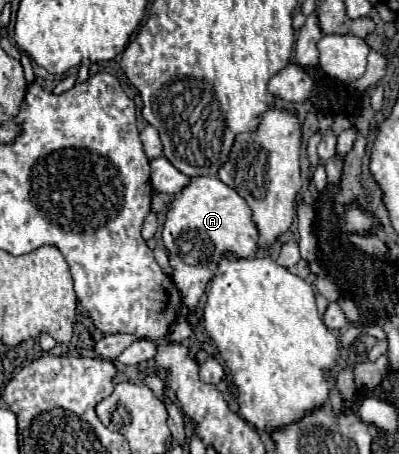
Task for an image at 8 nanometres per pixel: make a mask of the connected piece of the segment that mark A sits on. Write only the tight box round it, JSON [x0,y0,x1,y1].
[163,177,259,313]

